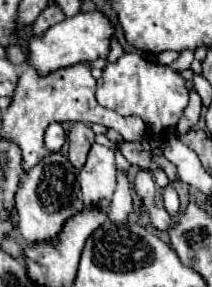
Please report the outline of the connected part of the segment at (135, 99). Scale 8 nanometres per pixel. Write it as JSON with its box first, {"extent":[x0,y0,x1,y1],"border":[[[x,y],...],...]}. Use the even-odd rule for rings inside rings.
{"extent":[97,51,189,139],"border":[[[127,51],[117,63],[109,63],[105,67],[103,77],[97,81],[97,101],[117,113],[143,117],[149,133],[159,139],[159,133],[179,121],[187,107],[189,95],[183,77],[177,75],[173,69],[147,61],[139,53]]]}

